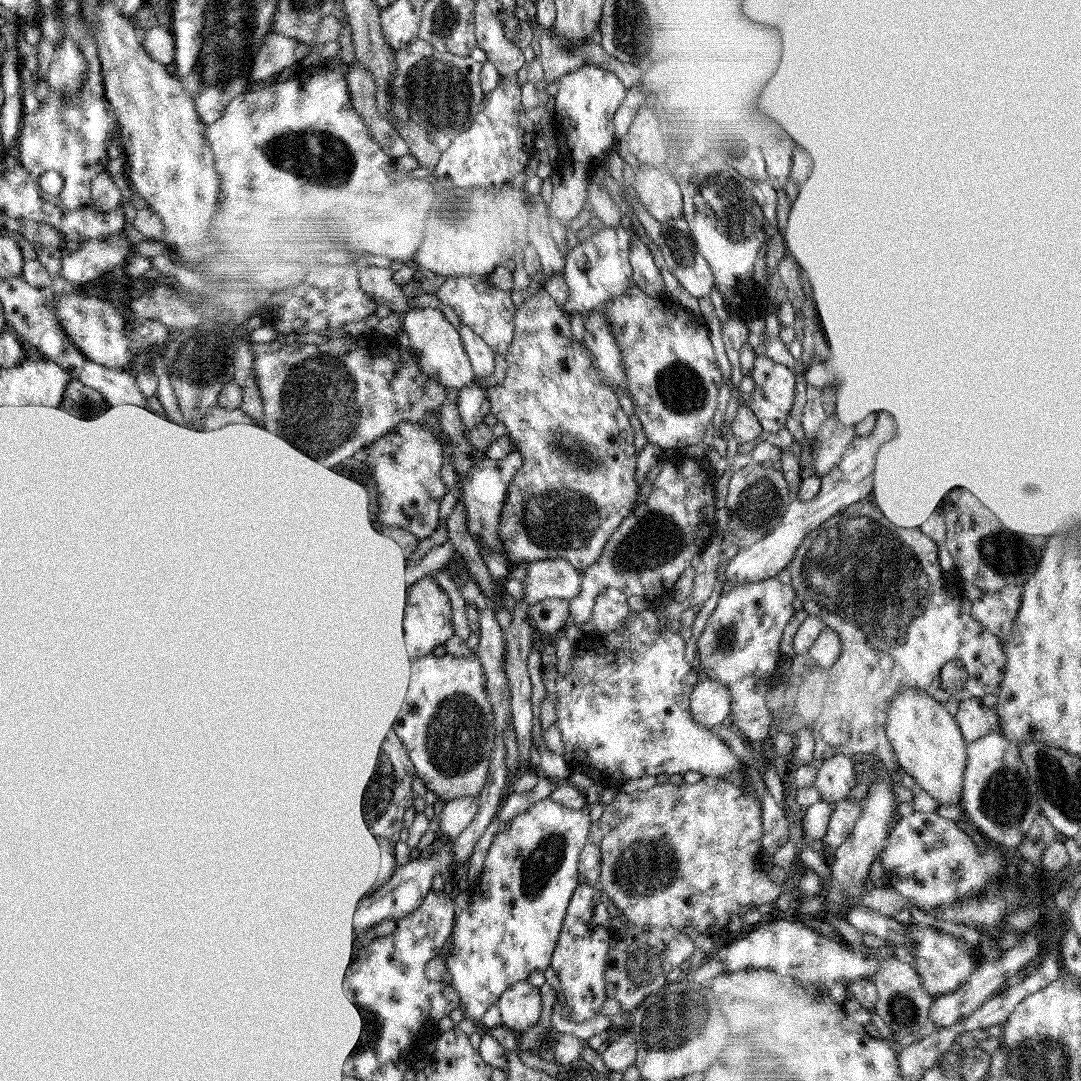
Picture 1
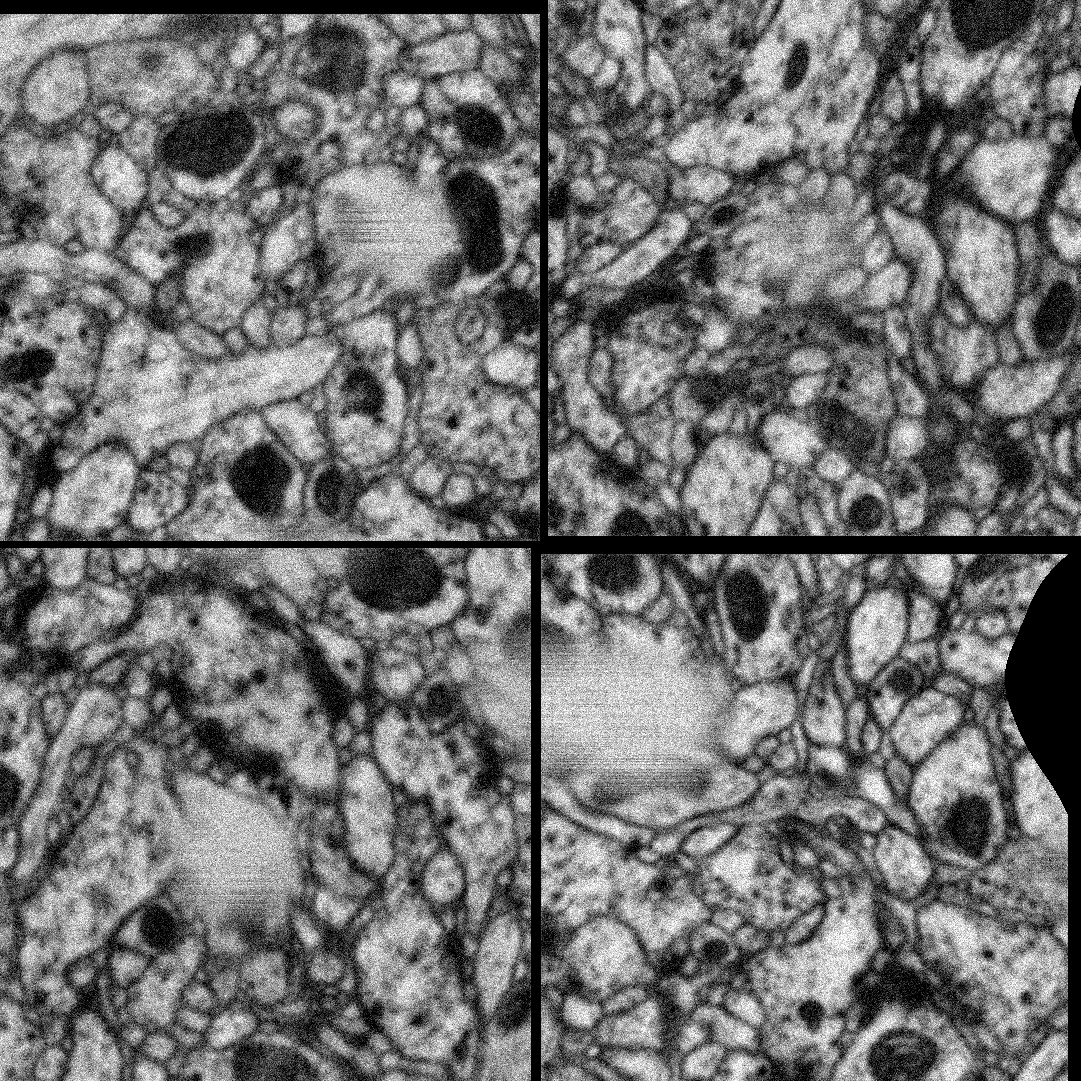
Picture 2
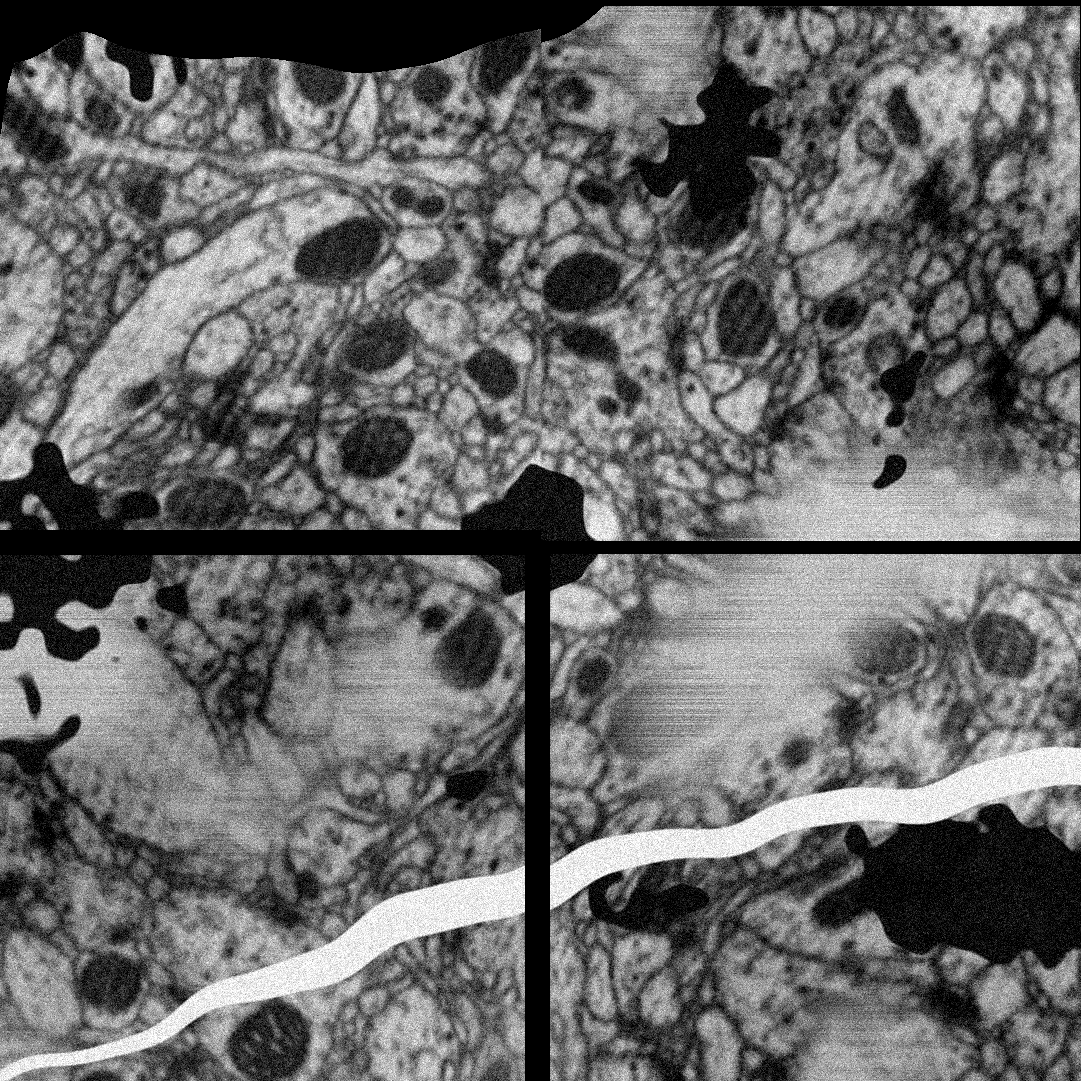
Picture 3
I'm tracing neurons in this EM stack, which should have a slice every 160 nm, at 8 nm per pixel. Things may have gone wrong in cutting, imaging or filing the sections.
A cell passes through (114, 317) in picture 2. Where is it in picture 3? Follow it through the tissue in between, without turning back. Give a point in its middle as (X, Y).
(300, 494)

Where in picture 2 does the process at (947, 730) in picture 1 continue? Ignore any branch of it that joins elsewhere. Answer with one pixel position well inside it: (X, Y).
(92, 499)

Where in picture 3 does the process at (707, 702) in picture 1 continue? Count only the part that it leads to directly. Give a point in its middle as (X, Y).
(572, 755)

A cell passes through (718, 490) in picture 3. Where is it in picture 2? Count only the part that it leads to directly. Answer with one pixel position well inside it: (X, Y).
(572, 351)

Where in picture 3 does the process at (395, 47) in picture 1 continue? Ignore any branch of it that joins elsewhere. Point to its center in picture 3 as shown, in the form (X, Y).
(819, 32)

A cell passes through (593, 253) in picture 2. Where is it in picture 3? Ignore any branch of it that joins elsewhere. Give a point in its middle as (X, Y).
(719, 377)

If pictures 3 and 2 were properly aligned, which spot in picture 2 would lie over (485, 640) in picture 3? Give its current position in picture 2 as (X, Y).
(268, 464)

